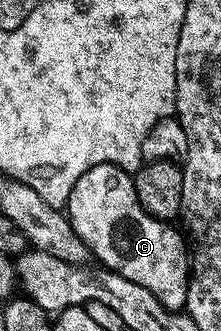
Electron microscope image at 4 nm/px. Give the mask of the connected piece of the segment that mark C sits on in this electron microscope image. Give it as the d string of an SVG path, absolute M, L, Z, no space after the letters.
M98 164L98 172L86 173L89 174L90 180L78 181L86 184L90 192L98 192L98 200L94 200L94 196L86 196L86 200L69 200L68 217L71 224L78 224L78 236L92 253L93 259L98 259L103 264L103 269L123 275L124 278L131 279L132 282L139 283L140 286L150 290L165 308L185 309L190 286L192 256L183 233L181 231L178 233L173 223L156 219L144 210L144 206L140 206L136 198L133 175L127 169L118 164Z

